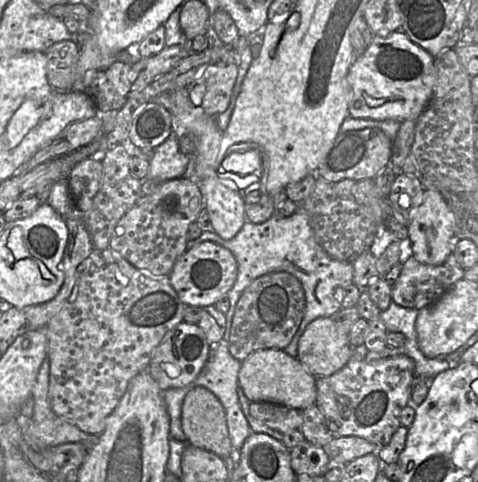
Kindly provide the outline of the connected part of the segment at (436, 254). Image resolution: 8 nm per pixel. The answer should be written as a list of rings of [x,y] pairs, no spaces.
[[[426,190],[423,201],[412,220],[407,224],[408,238],[411,241],[414,258],[420,263],[438,266],[453,253],[454,216],[442,195],[437,190]]]

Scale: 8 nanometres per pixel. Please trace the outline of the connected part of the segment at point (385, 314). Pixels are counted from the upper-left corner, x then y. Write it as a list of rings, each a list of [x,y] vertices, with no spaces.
[[[393,301],[386,310],[381,311],[380,319],[386,330],[388,332],[400,332],[405,336],[404,344],[398,348],[414,349],[415,341],[417,342],[415,322],[418,313],[419,310],[417,309],[402,307]]]

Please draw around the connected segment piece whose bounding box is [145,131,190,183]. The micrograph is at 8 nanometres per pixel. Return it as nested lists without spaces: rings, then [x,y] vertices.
[[[173,131],[169,137],[154,149],[154,156],[149,161],[149,170],[145,180],[163,183],[183,177],[190,157],[180,151],[179,138]]]

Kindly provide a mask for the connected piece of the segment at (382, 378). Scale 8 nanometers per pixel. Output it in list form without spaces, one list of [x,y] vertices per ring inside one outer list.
[[[355,351],[339,371],[327,377],[316,377],[316,404],[324,414],[333,437],[358,436],[377,448],[389,444],[401,426],[401,410],[411,404],[411,383],[415,363],[406,355],[367,362]]]

